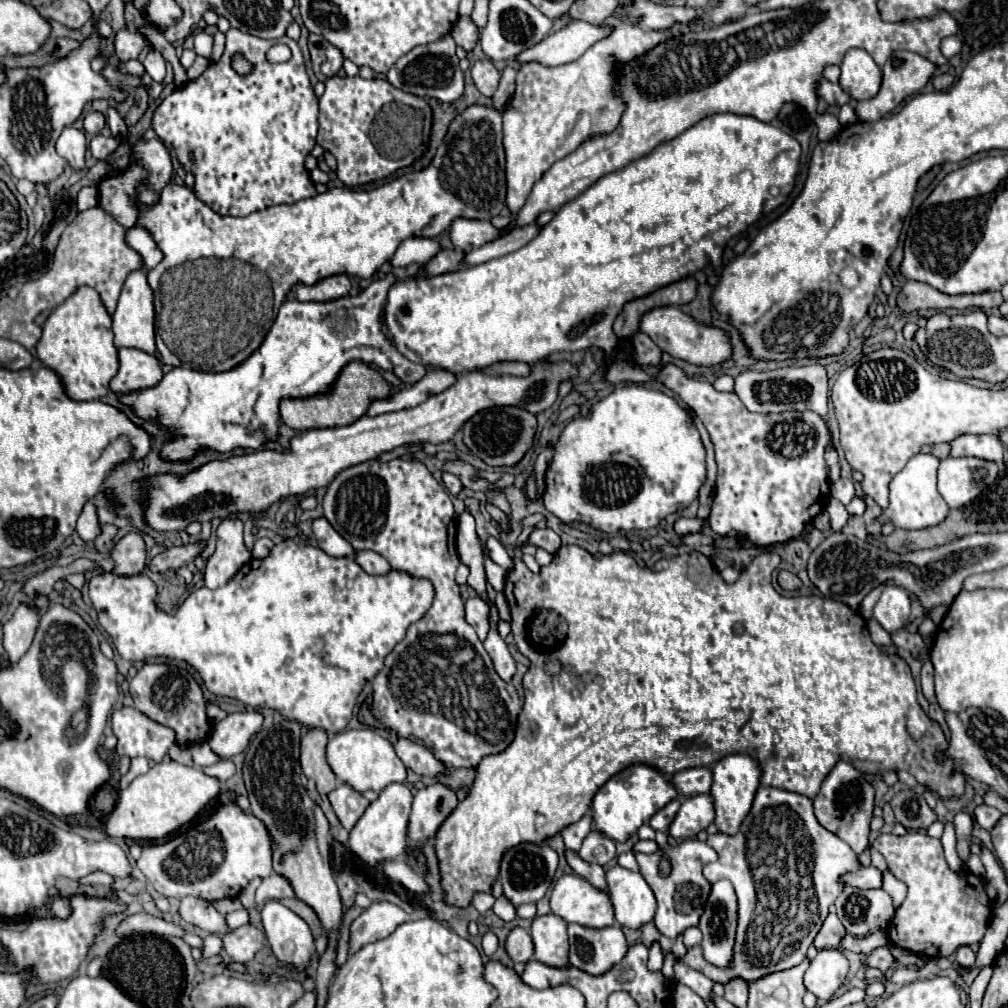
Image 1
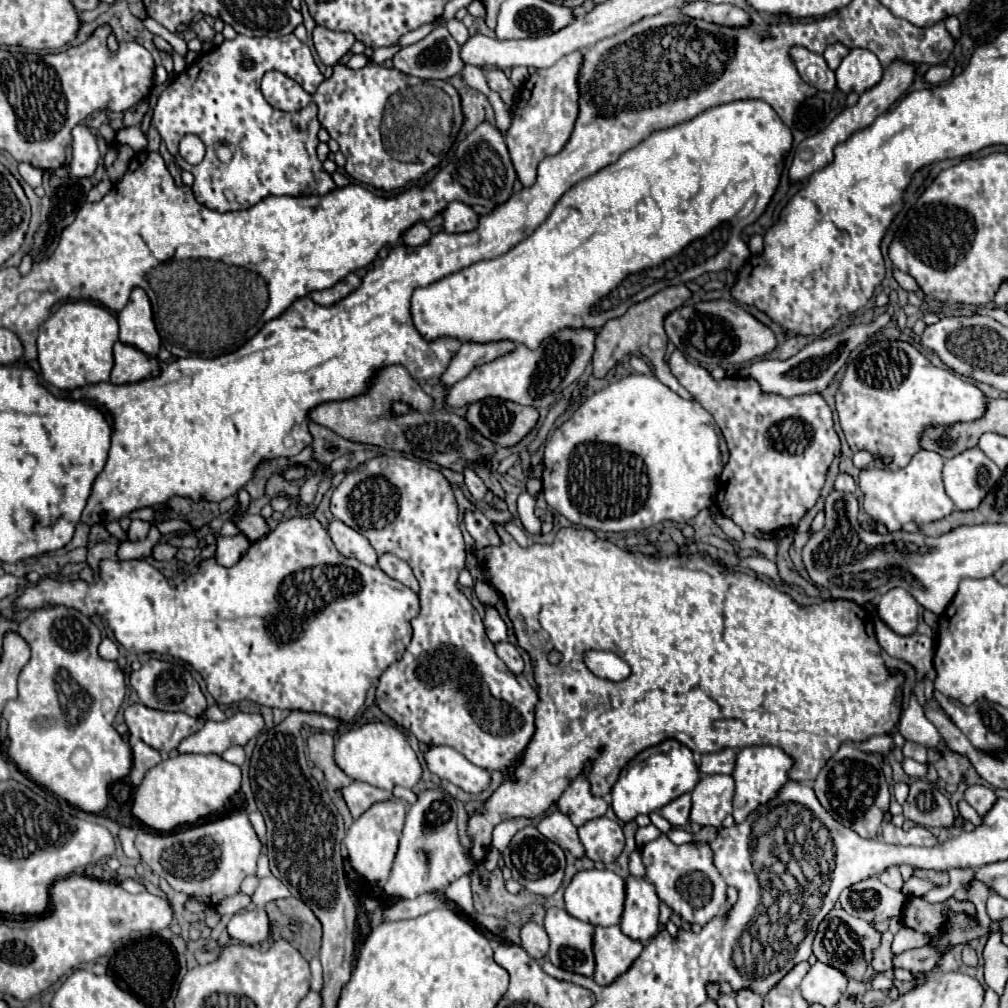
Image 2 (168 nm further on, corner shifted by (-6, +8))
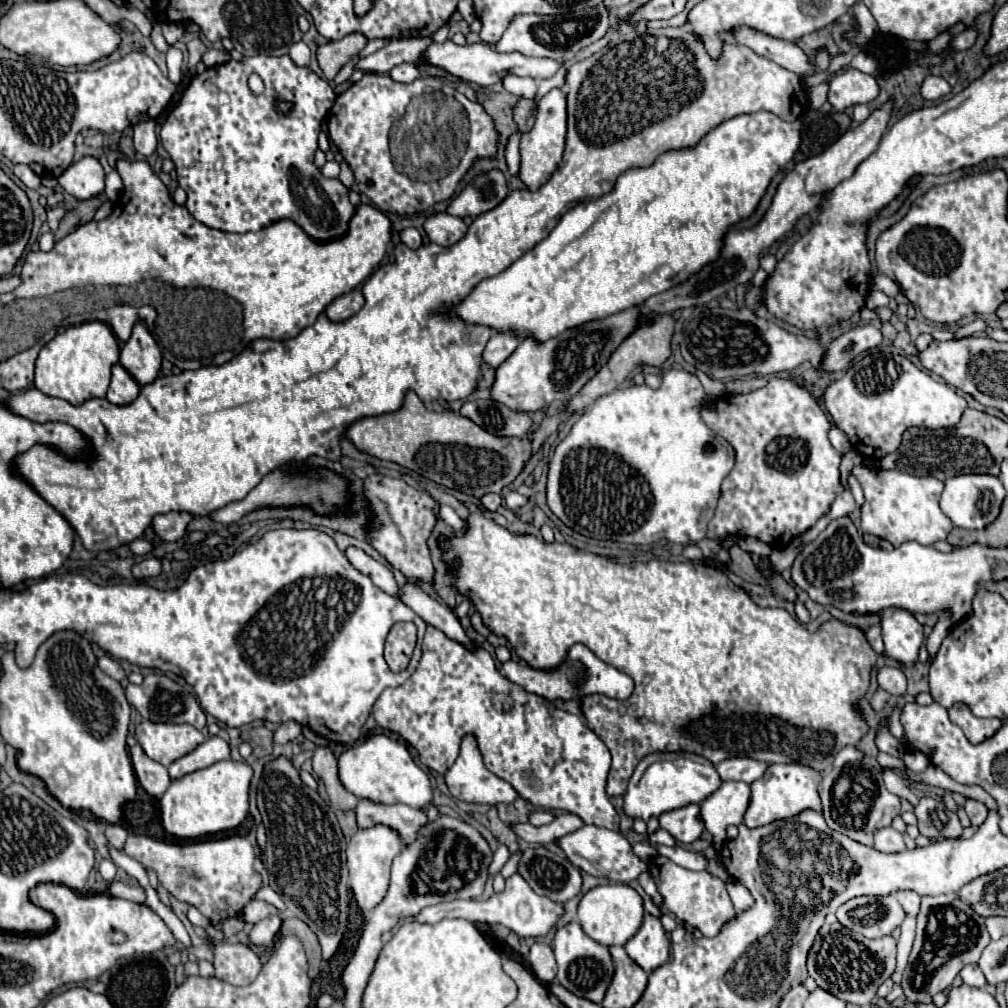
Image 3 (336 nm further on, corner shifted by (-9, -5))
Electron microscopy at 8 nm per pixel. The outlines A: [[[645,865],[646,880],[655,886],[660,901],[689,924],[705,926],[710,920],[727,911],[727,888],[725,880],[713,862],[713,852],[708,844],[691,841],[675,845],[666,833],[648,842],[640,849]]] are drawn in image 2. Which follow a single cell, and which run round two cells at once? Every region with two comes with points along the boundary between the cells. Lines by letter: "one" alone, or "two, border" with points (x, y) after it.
A: one

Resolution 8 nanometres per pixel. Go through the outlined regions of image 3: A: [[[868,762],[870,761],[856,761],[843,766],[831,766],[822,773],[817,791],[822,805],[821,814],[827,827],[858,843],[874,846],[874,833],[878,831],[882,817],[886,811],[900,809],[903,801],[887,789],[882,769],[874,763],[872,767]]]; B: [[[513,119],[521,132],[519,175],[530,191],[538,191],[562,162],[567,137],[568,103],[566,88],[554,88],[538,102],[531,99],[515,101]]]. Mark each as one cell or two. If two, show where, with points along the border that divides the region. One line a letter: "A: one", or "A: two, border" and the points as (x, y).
A: one
B: two, border (537, 102), (532, 126), (521, 133)

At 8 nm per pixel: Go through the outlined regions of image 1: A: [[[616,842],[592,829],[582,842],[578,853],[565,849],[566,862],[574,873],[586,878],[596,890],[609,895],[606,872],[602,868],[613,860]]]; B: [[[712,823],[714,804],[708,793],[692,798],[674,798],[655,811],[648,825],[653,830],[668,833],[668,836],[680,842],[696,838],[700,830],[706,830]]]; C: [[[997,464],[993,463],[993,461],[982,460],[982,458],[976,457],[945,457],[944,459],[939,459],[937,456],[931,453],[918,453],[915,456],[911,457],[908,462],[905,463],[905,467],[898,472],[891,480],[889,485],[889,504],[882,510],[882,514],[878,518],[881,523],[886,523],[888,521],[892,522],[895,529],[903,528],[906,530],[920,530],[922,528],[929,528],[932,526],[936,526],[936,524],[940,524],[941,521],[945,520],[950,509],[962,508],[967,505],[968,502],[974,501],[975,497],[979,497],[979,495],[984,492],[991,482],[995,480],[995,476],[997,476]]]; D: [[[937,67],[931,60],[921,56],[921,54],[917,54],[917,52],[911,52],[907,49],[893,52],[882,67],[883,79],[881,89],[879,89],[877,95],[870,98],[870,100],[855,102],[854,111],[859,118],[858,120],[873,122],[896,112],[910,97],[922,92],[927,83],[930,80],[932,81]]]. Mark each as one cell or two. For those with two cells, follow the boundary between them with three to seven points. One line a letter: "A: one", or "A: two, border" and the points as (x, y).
A: two, border (578, 853), (584, 861), (597, 863), (601, 867)
B: two, border (681, 798), (680, 805), (668, 825), (668, 832)
C: two, border (940, 459), (937, 468), (937, 491), (950, 508)
D: one

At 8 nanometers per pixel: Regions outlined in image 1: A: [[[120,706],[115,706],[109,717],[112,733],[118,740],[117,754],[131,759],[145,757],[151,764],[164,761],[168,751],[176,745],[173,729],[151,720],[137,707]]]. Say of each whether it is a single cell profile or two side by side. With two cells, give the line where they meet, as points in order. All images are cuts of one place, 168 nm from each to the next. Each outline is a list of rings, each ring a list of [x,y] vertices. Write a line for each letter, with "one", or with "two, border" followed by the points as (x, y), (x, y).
A: one

